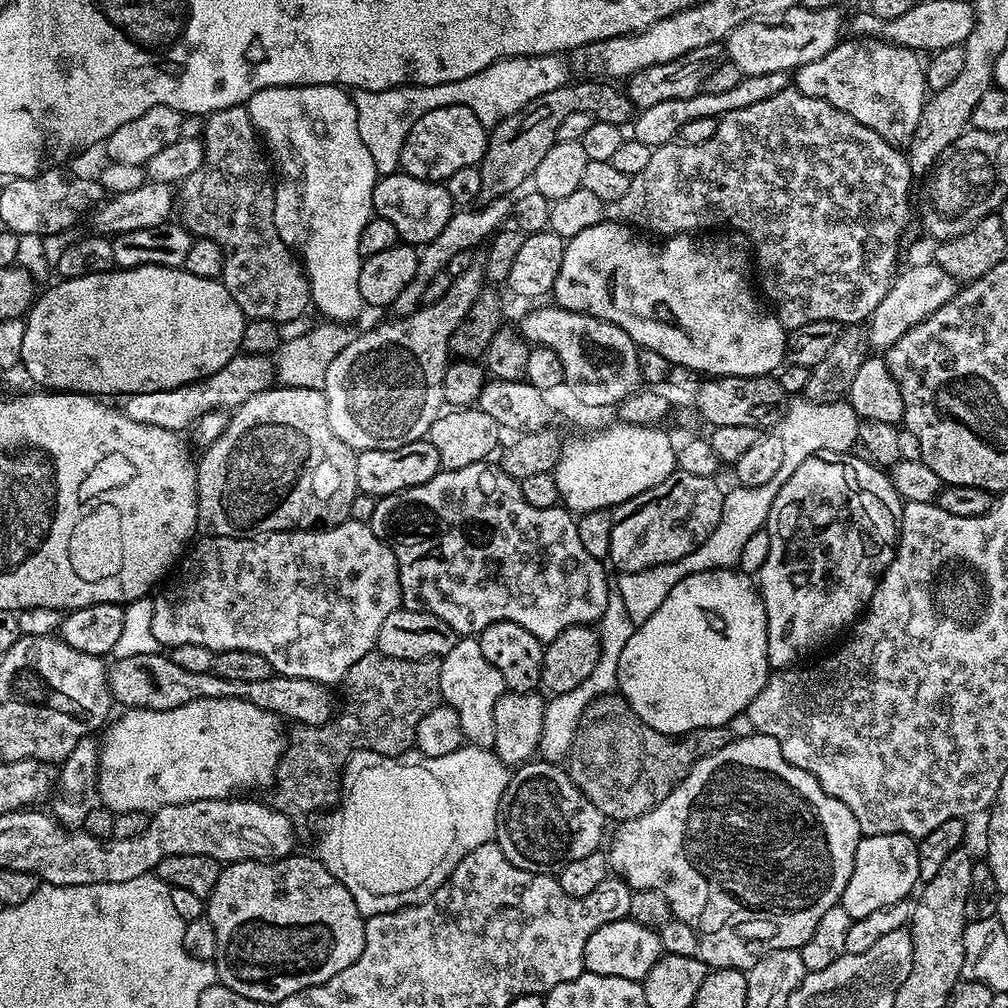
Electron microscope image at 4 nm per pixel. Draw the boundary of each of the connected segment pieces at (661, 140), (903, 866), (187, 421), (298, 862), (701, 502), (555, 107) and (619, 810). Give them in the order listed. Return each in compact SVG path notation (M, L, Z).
M786 72L774 74L758 74L757 76L744 76L734 90L723 91L722 94L710 94L699 91L690 98L670 98L666 102L654 102L654 106L639 109L630 124L631 139L642 142L642 146L661 148L664 144L671 144L679 137L682 126L686 122L694 122L694 118L717 118L746 106L754 106L754 102L762 102L783 88L789 87L790 76Z
M900 832L860 839L854 854L850 882L846 882L846 890L841 894L839 902L852 920L861 920L866 918L866 914L874 914L874 910L894 906L894 902L899 900L908 900L917 891L921 879L916 846L917 841L913 837L903 836Z
M238 354L214 374L196 380L192 384L183 384L170 390L150 390L149 392L126 392L119 397L118 407L126 418L150 426L162 426L162 430L187 433L204 414L223 408L235 410L246 398L273 387L274 364L267 356Z
M299 854L285 856L282 860L239 860L233 864L225 863L220 869L220 877L214 890L206 898L206 918L214 926L214 934L218 938L214 963L219 983L230 986L230 990L238 990L238 994L246 994L246 998L254 998L266 1006L275 1006L280 1000L334 978L334 974L346 970L346 966L350 966L359 958L364 945L365 917L361 916L350 890L346 890L346 886L342 886L342 882L338 882L334 874L330 874L330 870L326 870L326 866L321 864L319 859L312 857L311 860L310 857Z
M677 470L670 478L658 482L658 486L616 505L608 560L616 563L621 573L626 573L685 558L718 526L718 518L722 518L724 492L716 482L710 476Z
M584 78L576 83L580 84L569 82L558 90L550 90L550 94L542 94L542 98L530 102L521 112L510 114L489 131L488 149L478 165L482 174L481 201L497 200L519 193L529 183L534 170L538 170L538 162L542 162L546 150L556 144L558 126L562 126L562 121L569 114L591 112L593 121L601 120L621 126L633 119L632 99L628 97L627 91L620 89L619 92L612 85L615 83L601 82L596 78Z
M619 694L599 696L588 703L578 722L566 757L566 771L574 786L578 786L581 794L590 802L594 802L594 806L598 806L600 813L609 821L633 820L658 806L658 802L665 800L702 758L722 750L722 746L731 742L734 736L728 731L727 727L699 728L693 732L686 732L683 736L667 736L646 726L646 722L638 719L623 696Z

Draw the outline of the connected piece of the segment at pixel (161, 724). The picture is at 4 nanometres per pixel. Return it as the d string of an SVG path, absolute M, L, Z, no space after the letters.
M202 698L194 702L186 702L186 706L178 706L174 710L128 710L123 713L125 716L105 734L100 749L100 777L96 782L98 789L98 800L105 808L109 808L113 814L117 812L157 812L160 808L185 804L195 800L223 800L231 797L235 788L264 788L273 783L276 779L276 768L280 765L280 758L284 755L286 747L286 736L280 733L281 717L275 716L272 712L262 710L245 700L234 698Z

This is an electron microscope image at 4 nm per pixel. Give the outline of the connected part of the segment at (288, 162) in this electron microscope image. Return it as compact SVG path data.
M305 84L286 88L267 88L266 90L258 90L258 94L254 94L248 100L246 107L253 126L257 133L262 134L263 143L266 145L267 151L274 157L274 164L278 169L276 201L274 202L274 226L278 230L282 242L286 242L293 252L302 257L304 273L308 276L308 289L312 291L311 307L313 309L317 308L324 315L321 317L328 322L359 321L360 311L365 311L366 305L362 298L362 290L358 290L358 274L362 263L362 257L358 254L358 237L362 234L362 226L366 226L366 222L372 219L374 215L372 195L378 177L374 166L374 158L370 158L370 150L366 150L366 142L362 142L362 134L358 134L358 110L354 106L351 95L335 84Z

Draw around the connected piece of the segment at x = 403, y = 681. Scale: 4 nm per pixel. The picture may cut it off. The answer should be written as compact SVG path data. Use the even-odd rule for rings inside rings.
M373 650L350 666L343 688L348 705L334 720L341 734L365 740L371 751L383 756L401 756L415 745L418 722L442 702L440 660L403 660Z

